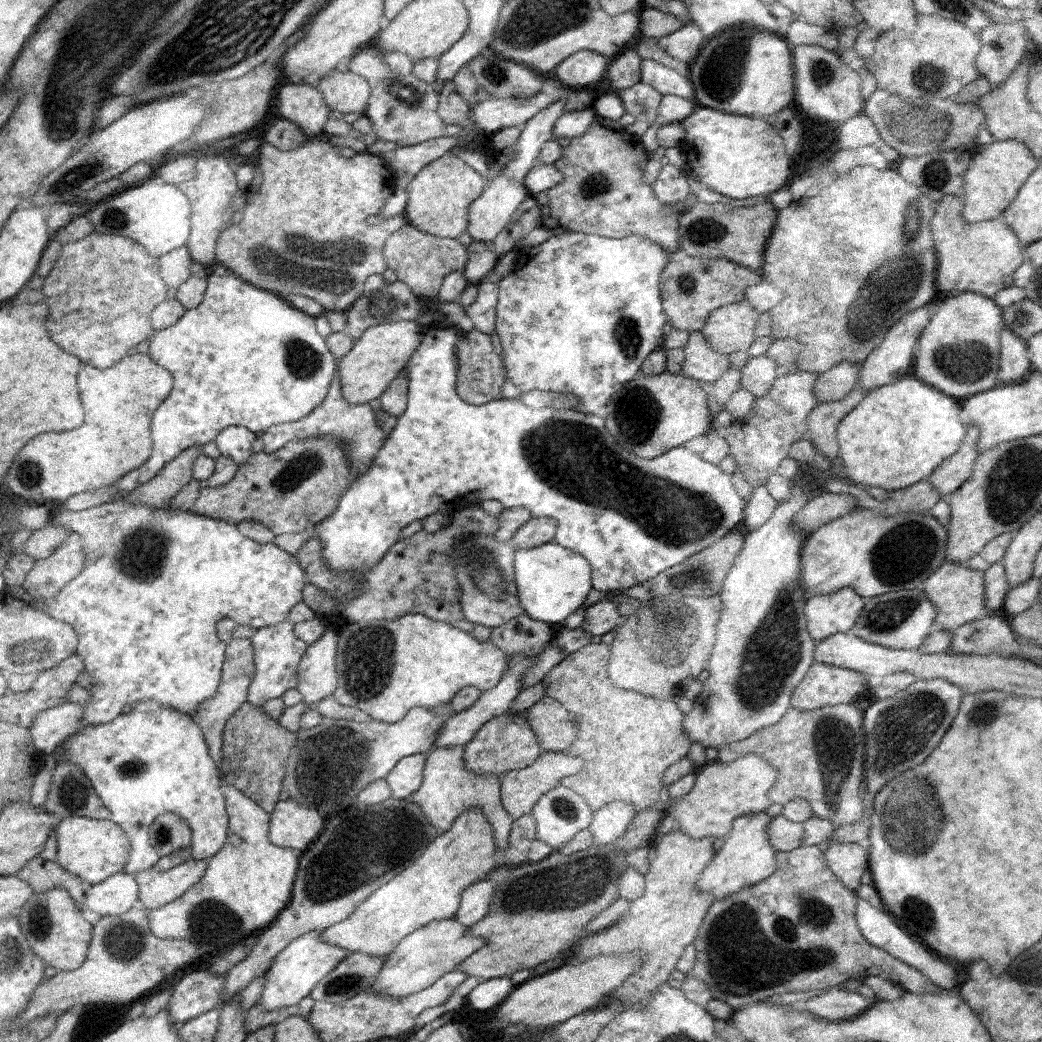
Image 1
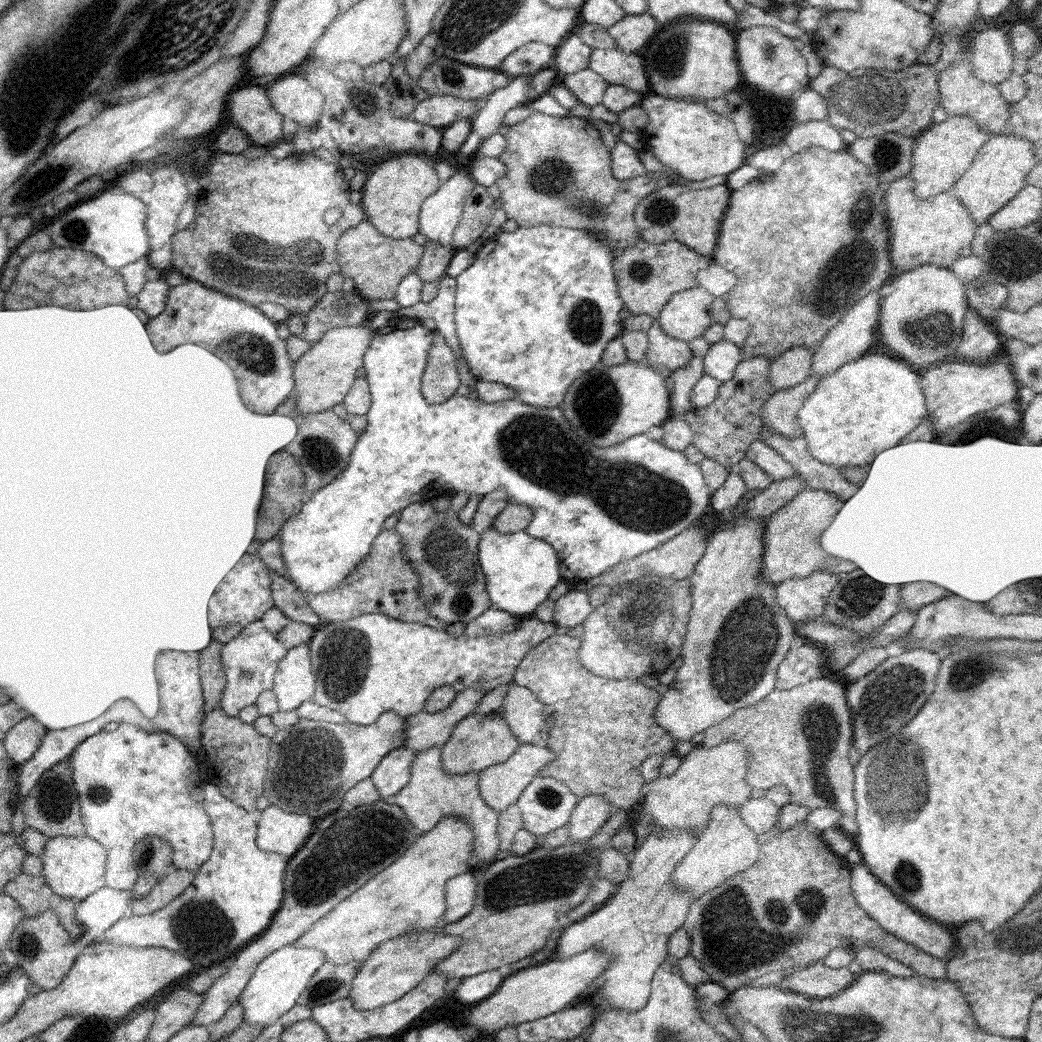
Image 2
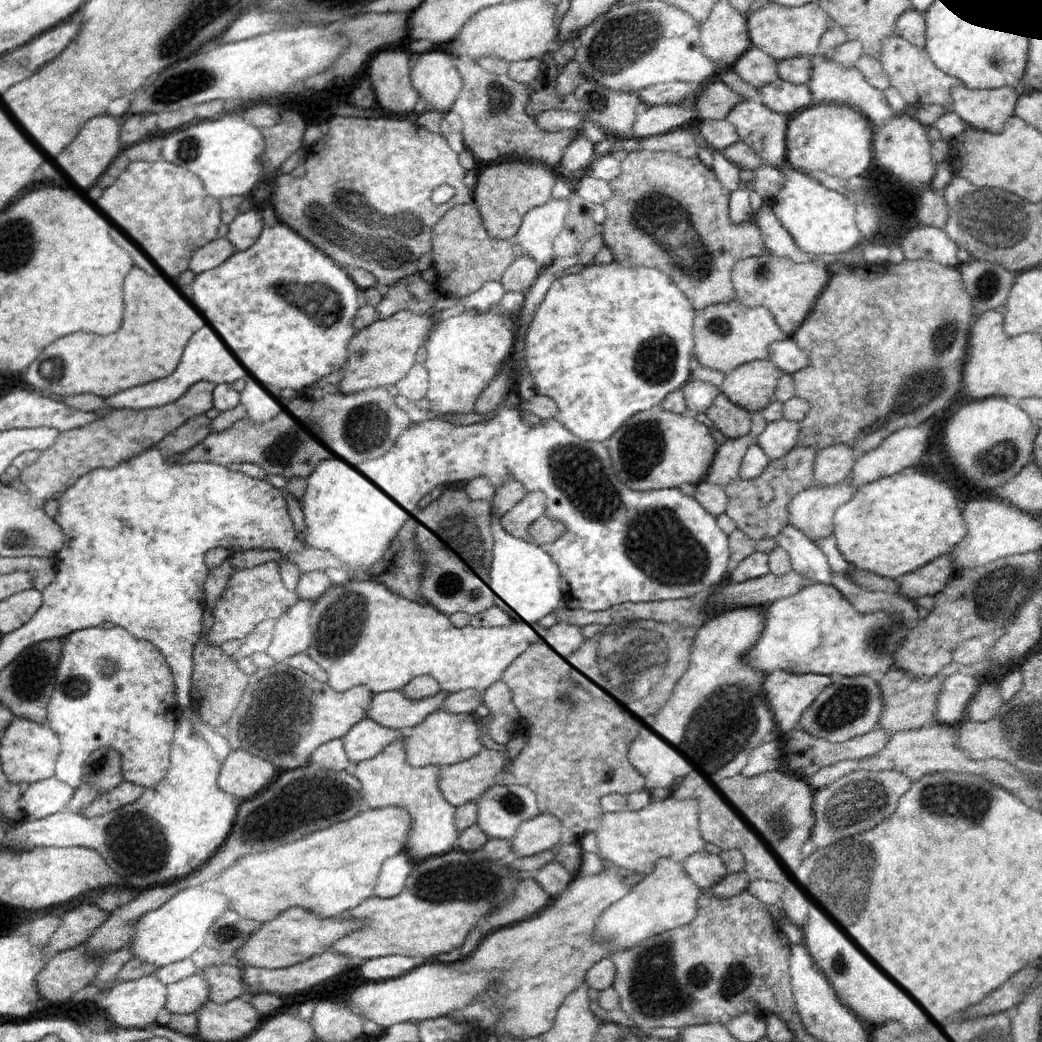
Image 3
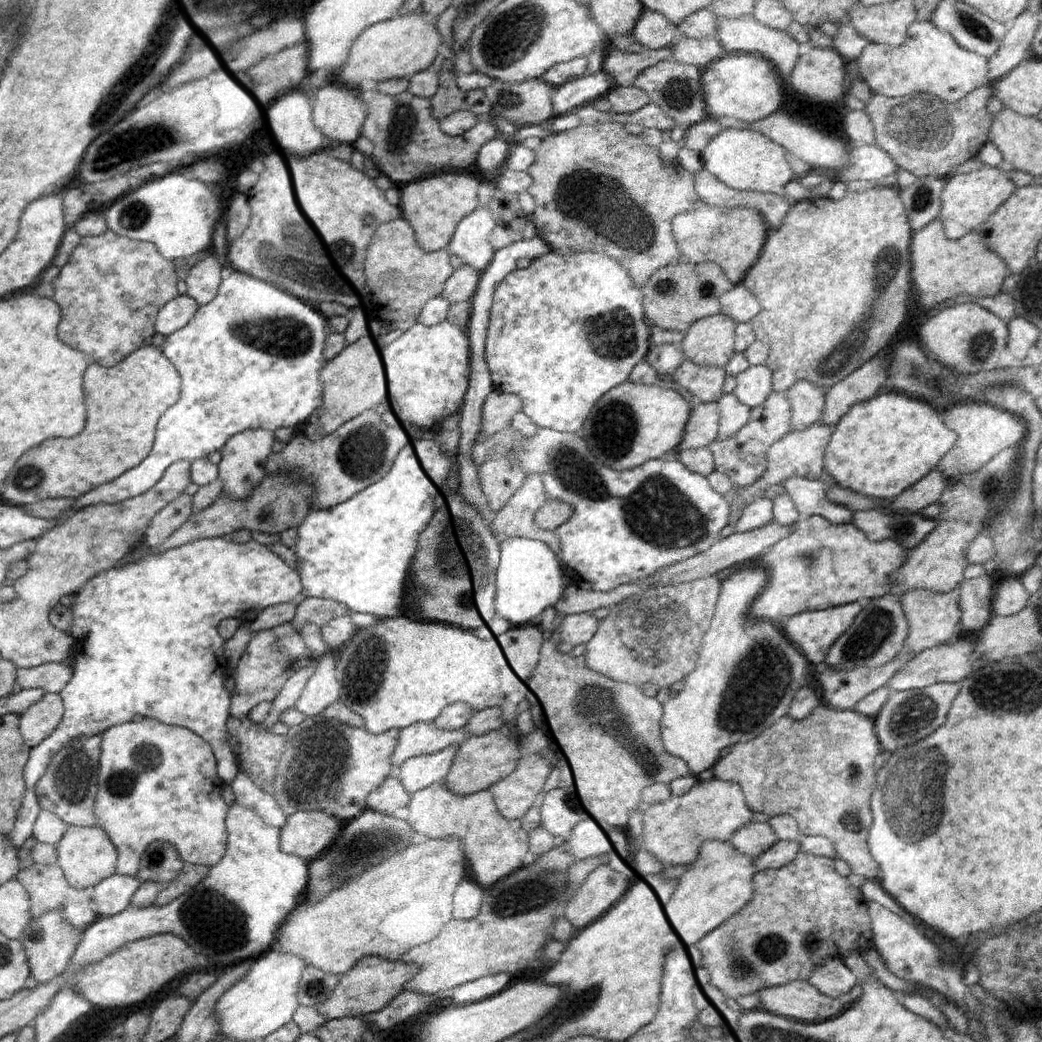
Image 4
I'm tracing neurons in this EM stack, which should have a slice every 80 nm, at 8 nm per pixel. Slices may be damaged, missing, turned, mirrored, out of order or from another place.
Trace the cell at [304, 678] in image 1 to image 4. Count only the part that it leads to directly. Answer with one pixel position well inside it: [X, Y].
[323, 690]

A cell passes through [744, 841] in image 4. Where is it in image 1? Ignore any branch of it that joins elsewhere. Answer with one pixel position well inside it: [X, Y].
[785, 836]

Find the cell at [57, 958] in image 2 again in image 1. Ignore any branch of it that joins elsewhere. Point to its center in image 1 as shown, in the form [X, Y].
[58, 931]

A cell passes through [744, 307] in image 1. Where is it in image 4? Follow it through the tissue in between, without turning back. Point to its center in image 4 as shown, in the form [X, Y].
[712, 342]

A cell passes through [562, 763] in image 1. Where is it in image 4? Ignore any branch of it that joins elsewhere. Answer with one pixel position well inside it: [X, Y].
[515, 794]

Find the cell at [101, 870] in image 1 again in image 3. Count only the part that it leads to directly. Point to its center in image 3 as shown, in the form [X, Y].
[29, 751]

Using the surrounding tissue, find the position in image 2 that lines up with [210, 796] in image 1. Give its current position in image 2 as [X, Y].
[194, 803]

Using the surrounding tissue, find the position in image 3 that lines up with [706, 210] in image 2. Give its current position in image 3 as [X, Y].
[804, 286]

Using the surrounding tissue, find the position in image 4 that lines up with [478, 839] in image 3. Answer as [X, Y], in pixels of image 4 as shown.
[549, 845]

